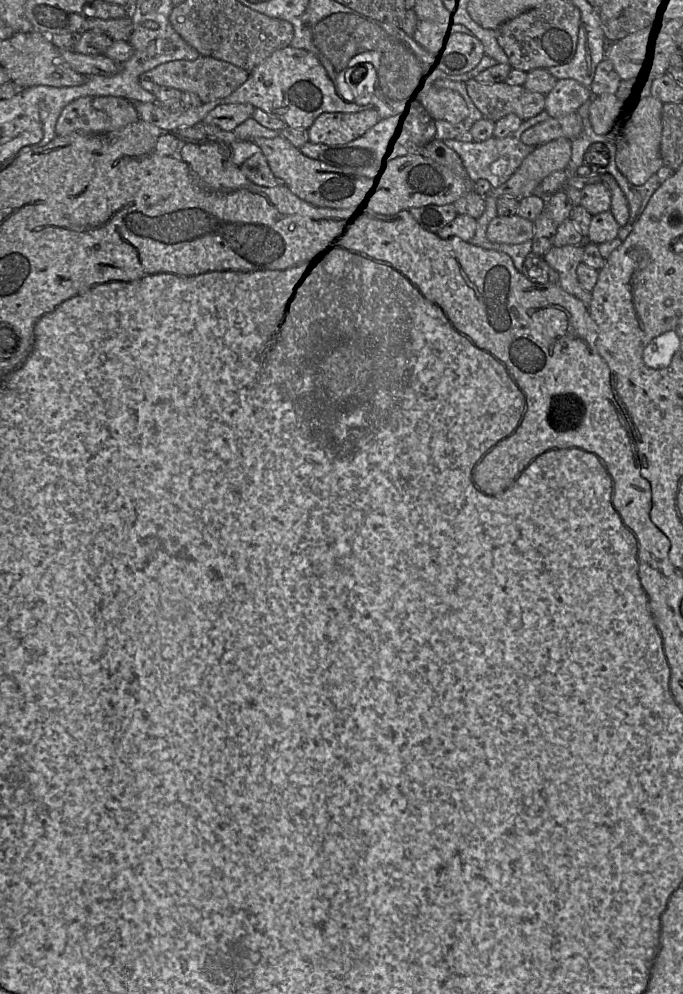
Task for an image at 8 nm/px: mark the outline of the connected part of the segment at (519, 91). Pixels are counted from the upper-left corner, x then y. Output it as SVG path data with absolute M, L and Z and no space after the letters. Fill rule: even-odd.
M471 79L466 82L466 93L482 119L493 123L508 114L515 114L525 121L545 110L546 96L528 91L524 86L503 83L484 88L484 82Z

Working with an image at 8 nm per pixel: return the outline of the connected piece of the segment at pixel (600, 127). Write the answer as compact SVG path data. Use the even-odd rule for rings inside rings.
M616 95L593 96L589 103L589 120L597 134L613 133L629 122L629 107Z

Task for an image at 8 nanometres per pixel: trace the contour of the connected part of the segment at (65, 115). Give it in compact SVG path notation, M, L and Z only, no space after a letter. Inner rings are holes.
M83 96L66 105L56 123L56 136L107 134L138 121L134 104L116 96Z

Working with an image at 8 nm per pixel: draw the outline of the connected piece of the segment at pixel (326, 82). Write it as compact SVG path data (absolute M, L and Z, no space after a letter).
M290 45L274 51L255 66L250 71L247 80L233 93L224 98L213 100L212 108L219 104L231 103L250 103L254 107L260 108L266 113L279 118L290 127L306 130L310 127L314 118L323 111L359 110L370 107L370 99L367 94L362 99L354 99L352 97L343 99L317 57L307 50L294 48Z

